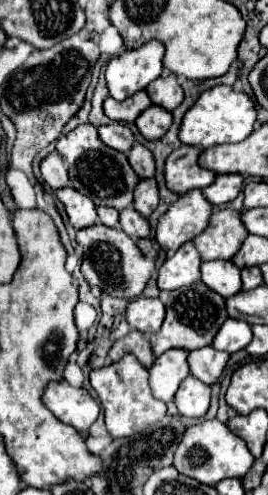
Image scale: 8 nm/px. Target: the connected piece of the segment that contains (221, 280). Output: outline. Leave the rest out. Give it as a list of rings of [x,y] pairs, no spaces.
[[[211,260],[201,264],[201,280],[209,290],[219,292],[223,298],[229,298],[241,290],[239,268],[231,260]]]

